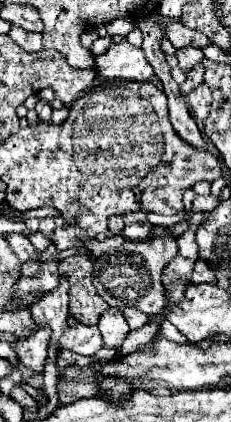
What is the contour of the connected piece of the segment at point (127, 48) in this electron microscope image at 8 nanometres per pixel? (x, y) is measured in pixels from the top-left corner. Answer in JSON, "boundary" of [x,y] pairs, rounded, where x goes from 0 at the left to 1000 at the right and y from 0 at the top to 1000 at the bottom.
{"boundary":[[[481,102],[481,111],[429,130],[420,168],[455,187],[541,187],[541,192],[645,192],[662,182],[654,154],[619,135],[619,121],[567,102]]]}

